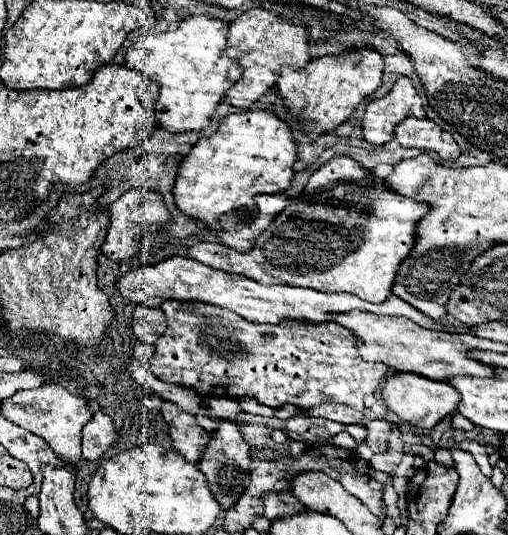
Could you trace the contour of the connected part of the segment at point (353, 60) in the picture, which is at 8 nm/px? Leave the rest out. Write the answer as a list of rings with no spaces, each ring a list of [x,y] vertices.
[[[352,47],[342,51],[340,55],[324,55],[312,59],[302,71],[294,67],[280,69],[278,89],[284,97],[284,105],[304,123],[302,129],[314,139],[344,123],[352,115],[352,111],[380,87],[382,67],[384,57],[374,47]]]

